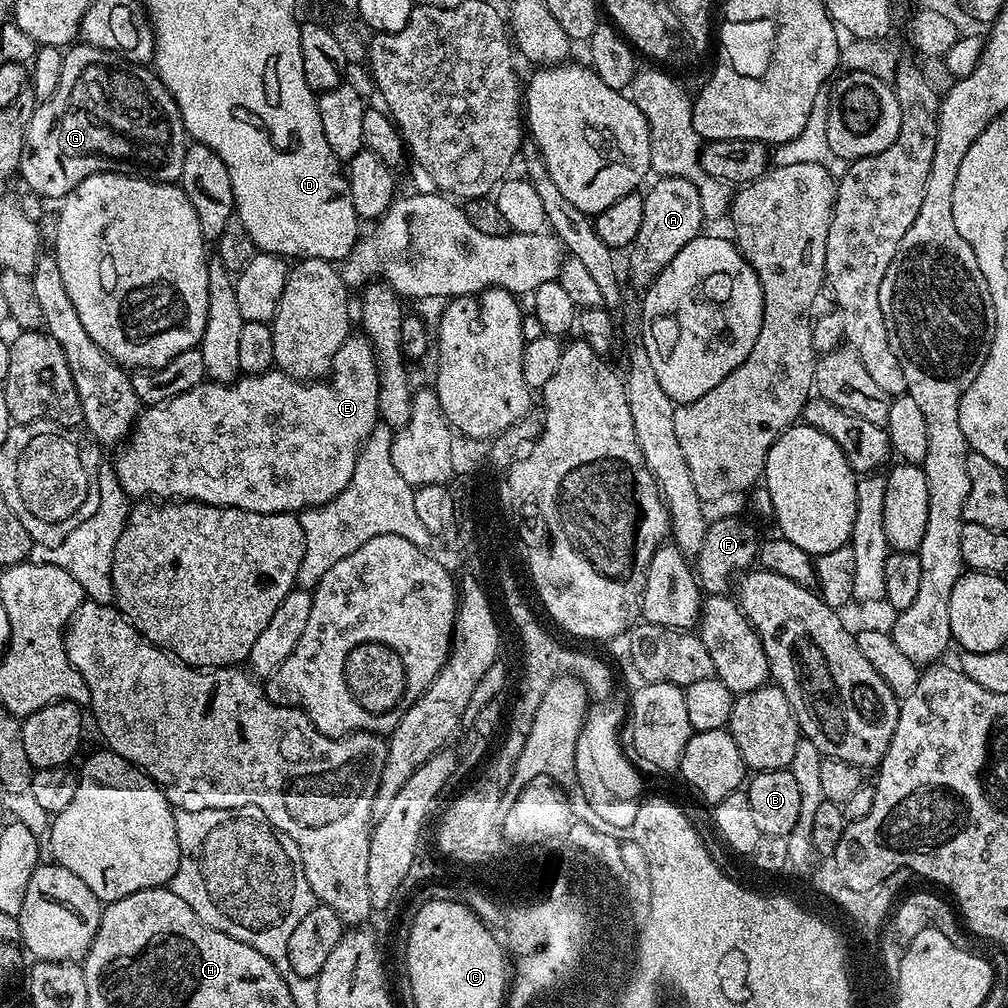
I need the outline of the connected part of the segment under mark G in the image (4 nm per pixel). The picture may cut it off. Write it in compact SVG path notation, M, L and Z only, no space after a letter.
M76 42L64 52L62 62L62 78L58 82L58 90L49 100L41 100L34 110L34 118L30 118L30 126L26 130L24 139L24 153L20 159L18 169L19 179L24 179L24 184L32 192L40 196L57 196L63 198L75 190L78 182L90 178L99 172L122 172L143 176L145 180L156 180L159 184L174 184L179 181L182 174L182 162L186 158L186 150L190 143L189 137L184 130L184 123L180 117L180 108L174 102L174 98L164 89L164 83L156 75L151 67L134 64L131 60L114 52L107 52L93 44Z

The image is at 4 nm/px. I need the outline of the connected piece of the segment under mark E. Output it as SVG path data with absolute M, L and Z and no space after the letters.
M349 334L334 354L332 371L323 382L295 380L285 372L269 370L257 376L241 375L231 382L205 382L165 404L145 407L123 445L124 452L116 456L114 471L129 498L196 500L262 514L297 514L305 508L321 508L351 481L360 450L381 419L378 390L371 342L363 334Z

